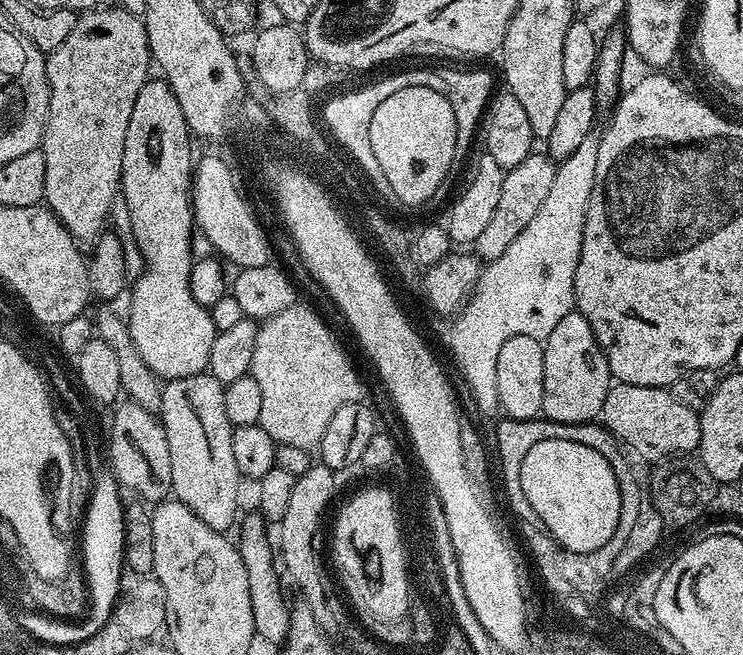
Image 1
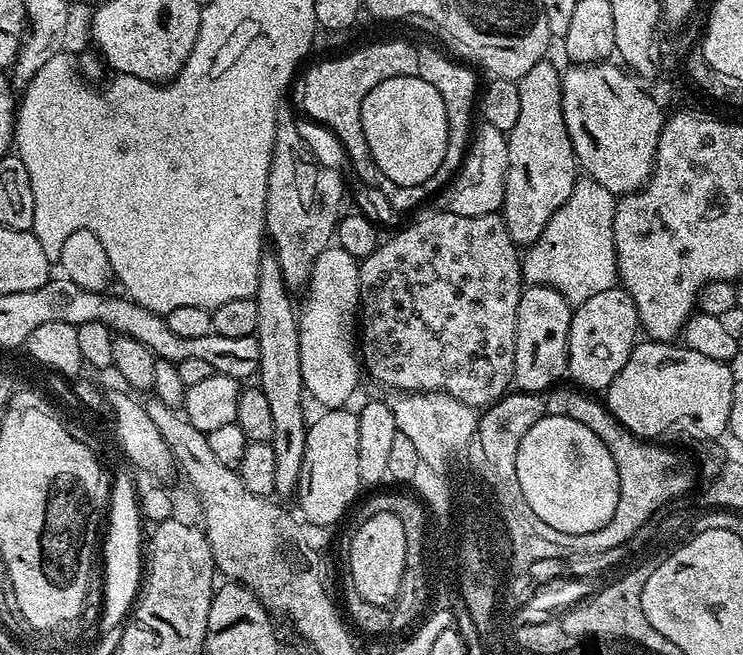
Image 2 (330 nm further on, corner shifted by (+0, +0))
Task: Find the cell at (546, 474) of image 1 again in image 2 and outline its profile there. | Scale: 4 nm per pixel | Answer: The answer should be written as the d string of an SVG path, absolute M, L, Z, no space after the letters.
M549 414L534 422L518 447L516 476L534 514L562 534L590 534L614 518L614 506L618 506L618 470L614 458L602 438L582 426L582 422L574 422L574 418Z

